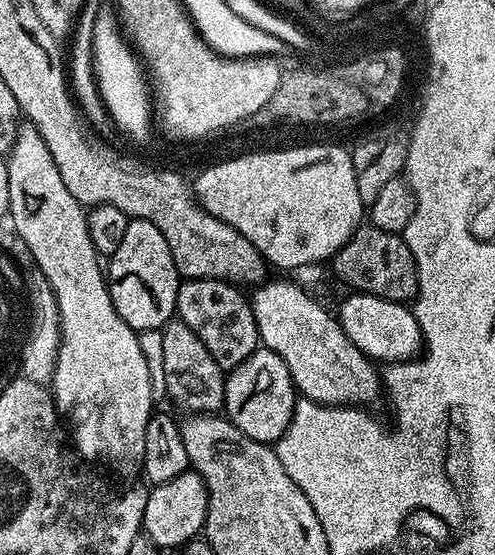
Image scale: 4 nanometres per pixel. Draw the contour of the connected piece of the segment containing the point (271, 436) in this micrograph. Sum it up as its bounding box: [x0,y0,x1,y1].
[222,346,297,445]

